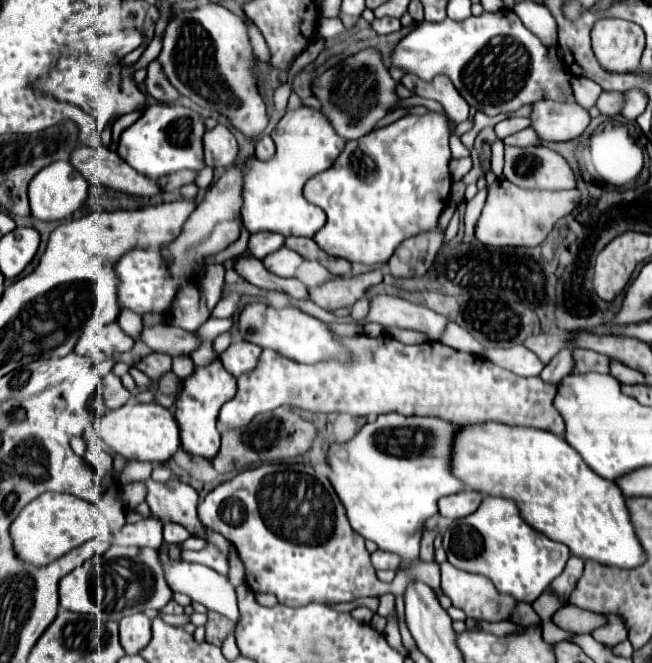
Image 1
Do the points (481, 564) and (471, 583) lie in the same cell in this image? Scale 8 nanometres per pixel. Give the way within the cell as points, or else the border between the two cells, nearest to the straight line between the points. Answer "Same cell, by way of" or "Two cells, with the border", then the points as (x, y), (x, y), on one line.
Two cells, with the border (447, 561), (459, 570), (486, 576), (501, 594), (508, 594), (517, 602)

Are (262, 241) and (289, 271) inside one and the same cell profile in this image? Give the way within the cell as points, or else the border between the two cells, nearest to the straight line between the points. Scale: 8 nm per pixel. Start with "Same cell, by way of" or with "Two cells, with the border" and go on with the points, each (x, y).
Two cells, with the border (263, 261), (267, 256), (270, 256), (273, 252), (278, 252), (281, 248), (286, 247)

